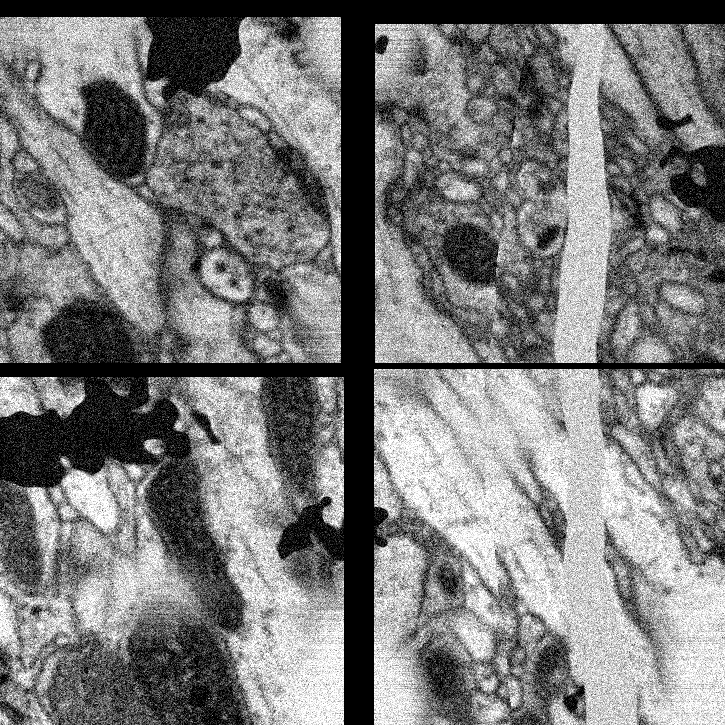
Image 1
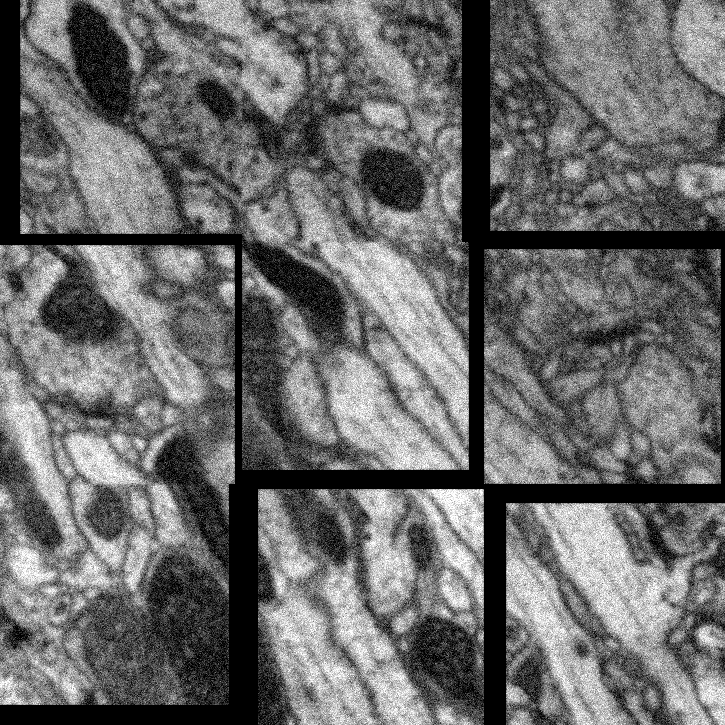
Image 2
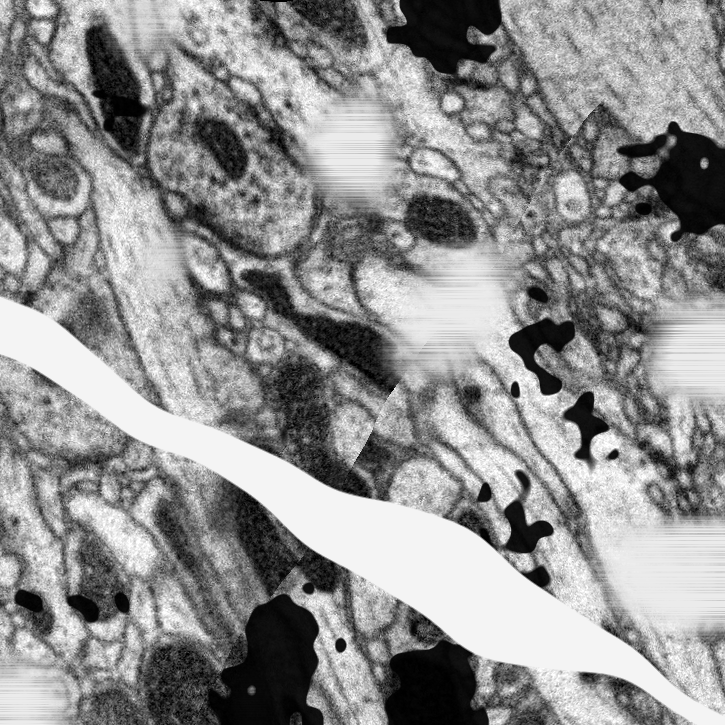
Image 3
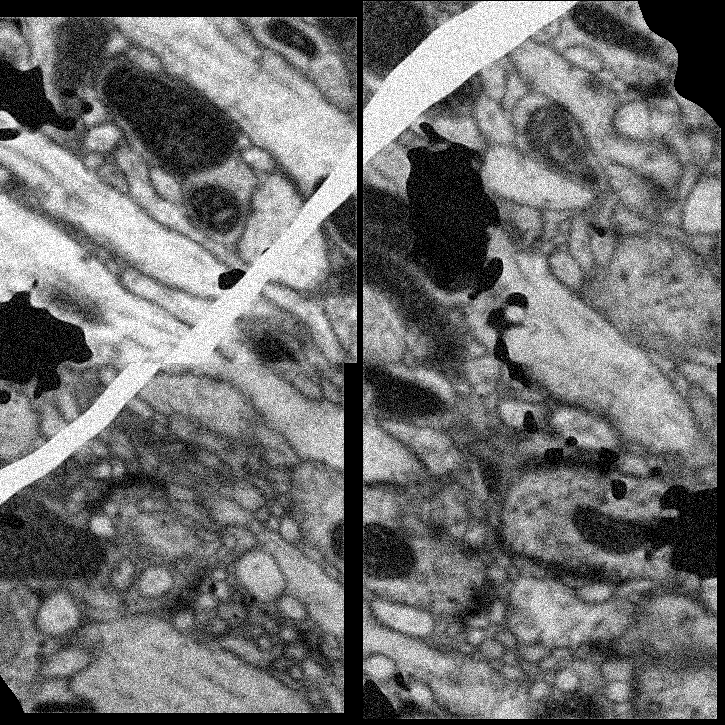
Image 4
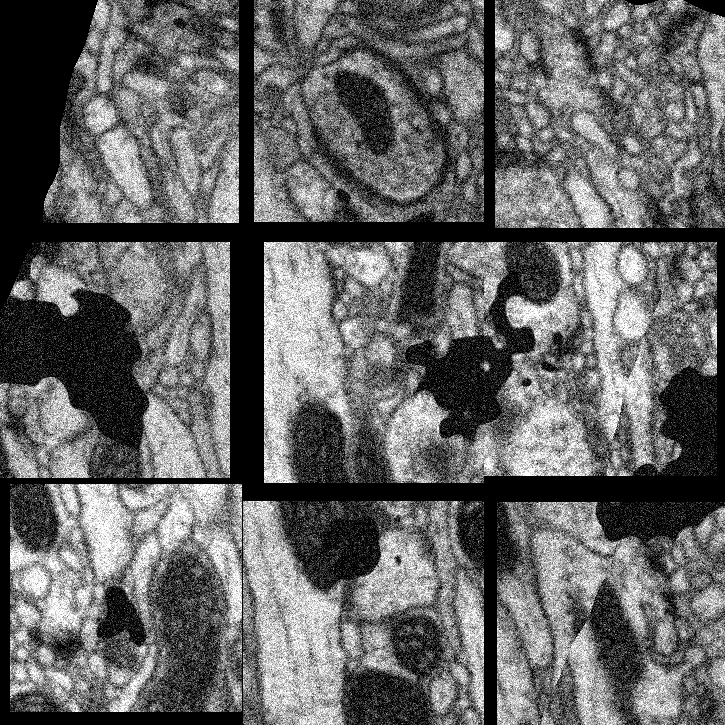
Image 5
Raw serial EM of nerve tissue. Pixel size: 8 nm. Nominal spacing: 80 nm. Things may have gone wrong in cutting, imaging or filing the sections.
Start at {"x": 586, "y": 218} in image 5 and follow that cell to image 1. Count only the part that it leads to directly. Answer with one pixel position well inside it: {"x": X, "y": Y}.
{"x": 452, "y": 186}

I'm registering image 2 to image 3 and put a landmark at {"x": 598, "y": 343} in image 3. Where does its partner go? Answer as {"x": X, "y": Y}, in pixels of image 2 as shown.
{"x": 537, "y": 354}

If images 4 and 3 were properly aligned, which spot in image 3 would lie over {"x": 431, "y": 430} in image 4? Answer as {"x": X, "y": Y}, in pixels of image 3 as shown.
{"x": 340, "y": 311}

